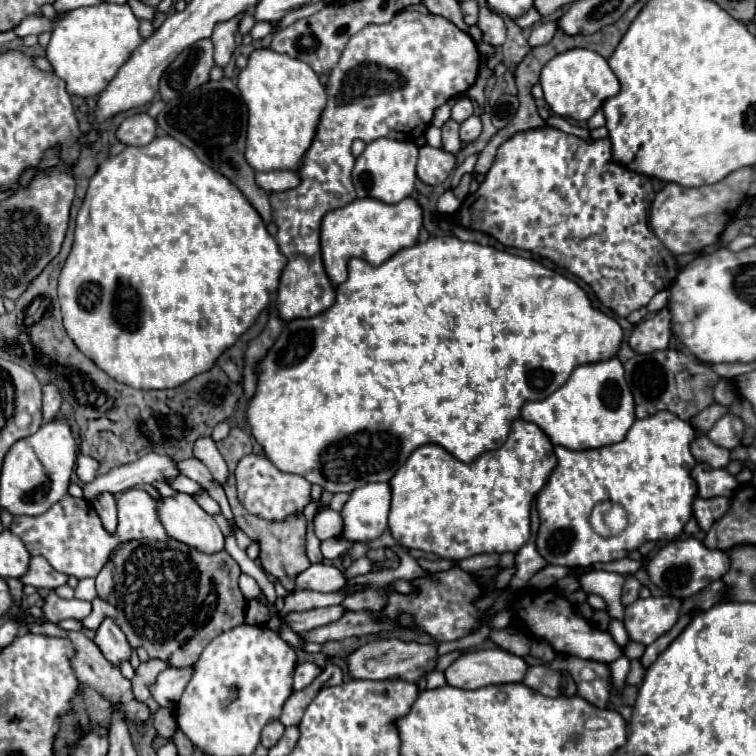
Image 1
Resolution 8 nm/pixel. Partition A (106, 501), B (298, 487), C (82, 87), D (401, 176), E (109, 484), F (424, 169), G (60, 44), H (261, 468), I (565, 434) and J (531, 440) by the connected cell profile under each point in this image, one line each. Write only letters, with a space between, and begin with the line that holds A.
A
B H
C G
D
E
F
I
J

